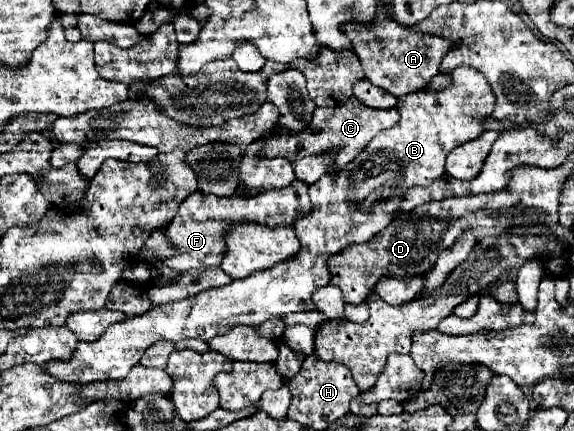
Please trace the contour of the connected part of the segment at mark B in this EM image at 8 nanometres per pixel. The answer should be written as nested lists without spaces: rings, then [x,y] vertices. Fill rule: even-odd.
[[[466,66],[456,68],[452,72],[452,80],[454,80],[454,84],[446,90],[440,90],[440,92],[418,90],[418,92],[410,92],[406,96],[400,96],[398,98],[400,122],[396,126],[380,132],[364,148],[364,152],[360,152],[360,154],[366,154],[364,160],[358,156],[354,162],[348,164],[348,168],[344,168],[336,174],[328,172],[318,182],[310,184],[308,194],[310,194],[314,206],[312,206],[312,212],[308,212],[308,216],[302,216],[294,224],[296,236],[300,241],[300,252],[296,252],[294,258],[288,258],[288,260],[272,266],[270,270],[254,272],[244,280],[232,280],[232,284],[226,284],[220,288],[210,288],[208,292],[198,292],[196,296],[188,296],[188,300],[154,306],[142,316],[134,316],[134,318],[128,318],[120,324],[112,324],[98,340],[80,342],[68,360],[52,360],[52,362],[46,362],[42,368],[50,376],[54,376],[62,382],[72,382],[72,384],[90,384],[90,382],[98,382],[98,380],[118,380],[118,378],[124,378],[130,372],[130,368],[140,362],[144,350],[158,340],[172,340],[172,342],[178,342],[182,338],[210,340],[218,334],[230,332],[230,328],[234,324],[262,324],[264,320],[278,318],[278,316],[288,314],[288,312],[314,310],[316,306],[312,304],[312,292],[316,288],[320,288],[320,284],[324,286],[330,280],[328,256],[344,250],[348,244],[372,240],[372,236],[378,234],[382,228],[386,228],[394,220],[394,216],[398,214],[400,204],[402,204],[402,194],[398,194],[398,196],[386,196],[386,194],[392,194],[394,190],[404,192],[406,188],[412,188],[412,186],[430,186],[434,180],[444,176],[444,160],[446,160],[448,152],[454,150],[456,146],[468,142],[468,140],[474,140],[476,136],[480,136],[484,132],[484,128],[480,126],[480,120],[490,116],[494,110],[494,94],[492,94],[490,84],[486,82],[486,78],[478,70],[466,68]]]

